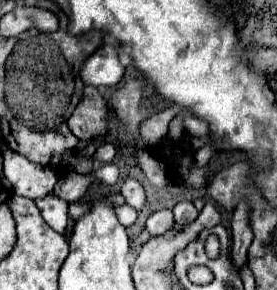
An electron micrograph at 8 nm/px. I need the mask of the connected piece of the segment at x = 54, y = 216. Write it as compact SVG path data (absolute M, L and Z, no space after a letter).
M50 193L50 195L46 195L44 199L38 199L36 205L38 205L44 221L46 221L54 231L62 233L62 231L66 229L66 225L68 225L68 203L66 203L66 201L62 201L62 199L58 199L56 195Z

